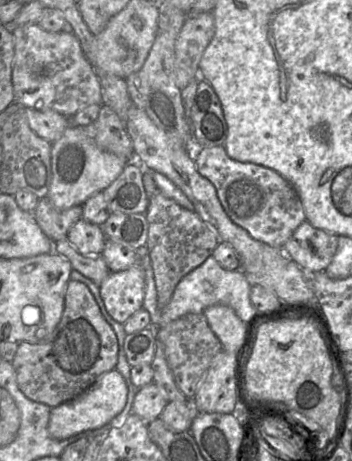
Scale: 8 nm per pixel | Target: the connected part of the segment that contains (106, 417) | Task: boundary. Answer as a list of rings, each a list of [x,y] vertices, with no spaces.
[[[117,370],[103,374],[91,387],[75,399],[51,408],[48,432],[56,440],[65,440],[77,434],[94,431],[108,424],[124,409],[128,389]]]

